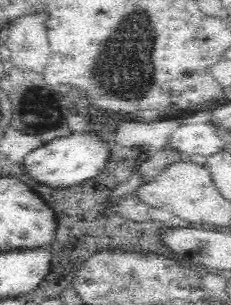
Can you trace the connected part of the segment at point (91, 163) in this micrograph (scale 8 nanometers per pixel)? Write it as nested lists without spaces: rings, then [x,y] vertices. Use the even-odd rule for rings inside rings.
[[[85,132],[84,134],[68,134],[48,141],[48,144],[33,150],[24,157],[23,170],[34,180],[52,188],[58,186],[72,186],[80,184],[88,178],[94,178],[104,169],[111,155],[110,146],[99,132]]]

